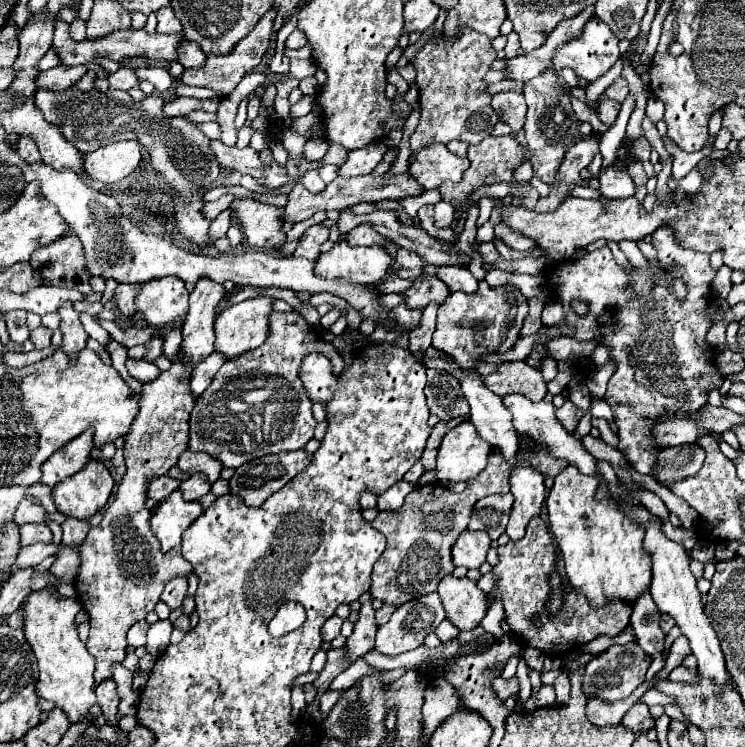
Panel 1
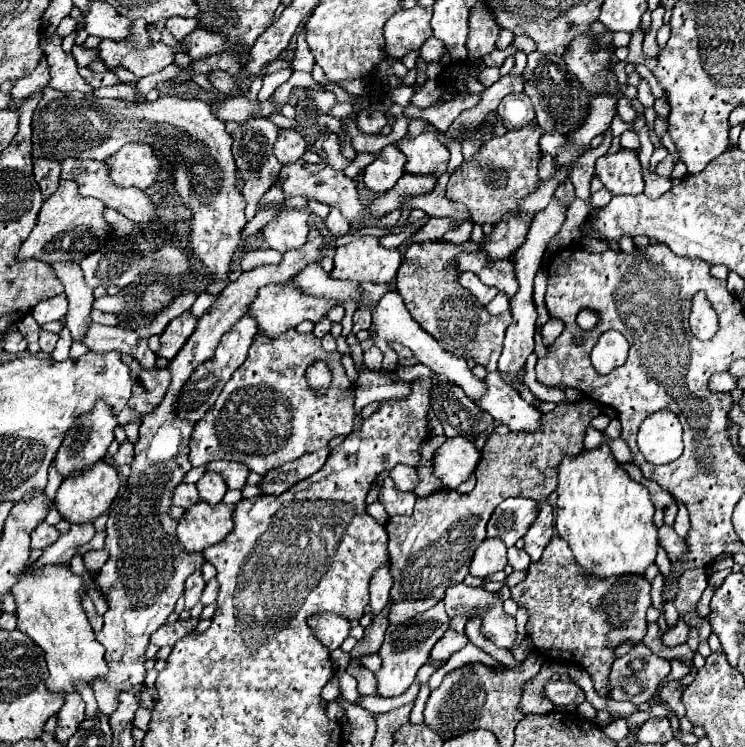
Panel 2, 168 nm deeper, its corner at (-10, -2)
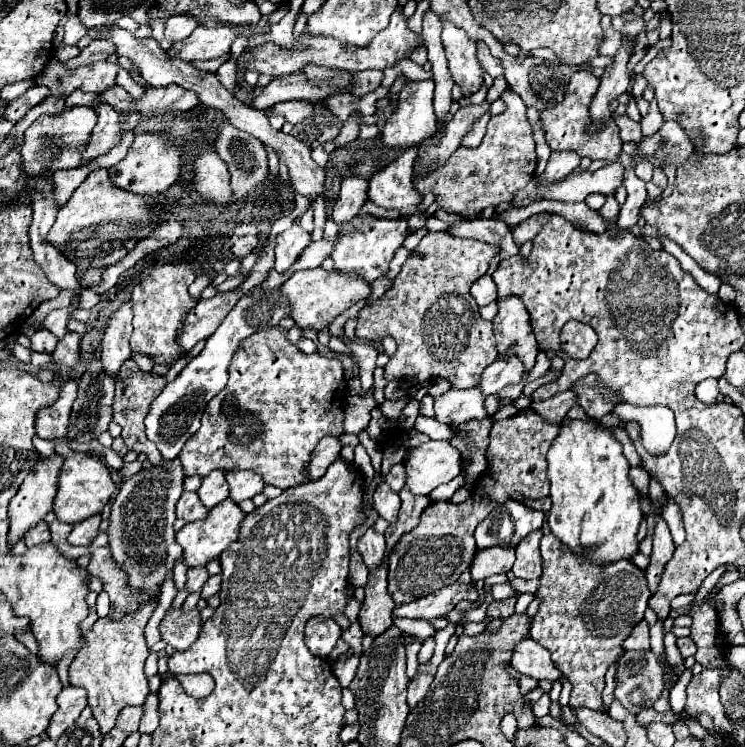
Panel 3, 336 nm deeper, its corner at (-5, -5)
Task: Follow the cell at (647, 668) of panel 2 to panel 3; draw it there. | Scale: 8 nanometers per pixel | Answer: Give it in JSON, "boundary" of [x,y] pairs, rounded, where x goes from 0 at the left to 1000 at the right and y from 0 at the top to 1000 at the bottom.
{"boundary":[[[840,871],[830,888],[827,936],[846,954],[872,949],[891,922],[891,893],[875,871]]]}

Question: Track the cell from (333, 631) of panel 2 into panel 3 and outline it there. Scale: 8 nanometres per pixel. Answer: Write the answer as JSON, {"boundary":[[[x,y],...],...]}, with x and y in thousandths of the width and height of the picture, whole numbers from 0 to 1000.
{"boundary":[[[419,826],[411,834],[411,866],[416,874],[427,880],[440,880],[443,871],[448,869],[451,858],[456,855],[459,842],[448,829],[435,829],[435,826]]]}

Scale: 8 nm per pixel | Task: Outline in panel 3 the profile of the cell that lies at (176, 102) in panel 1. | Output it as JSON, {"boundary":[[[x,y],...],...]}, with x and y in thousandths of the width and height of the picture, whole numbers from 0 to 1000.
{"boundary":[[[384,135],[384,138],[370,138],[362,143],[362,149],[376,151],[384,157],[384,162],[389,162],[392,167],[408,162],[411,157],[419,154],[421,149],[421,138],[419,135]]]}

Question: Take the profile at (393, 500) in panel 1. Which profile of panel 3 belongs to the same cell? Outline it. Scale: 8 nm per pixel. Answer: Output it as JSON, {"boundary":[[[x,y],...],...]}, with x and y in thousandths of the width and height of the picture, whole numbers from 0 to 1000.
{"boundary":[[[510,647],[510,652],[502,657],[502,681],[505,687],[518,695],[521,700],[529,700],[529,695],[534,695],[534,684],[537,684],[537,665],[534,660],[523,657],[523,652],[518,647]]]}

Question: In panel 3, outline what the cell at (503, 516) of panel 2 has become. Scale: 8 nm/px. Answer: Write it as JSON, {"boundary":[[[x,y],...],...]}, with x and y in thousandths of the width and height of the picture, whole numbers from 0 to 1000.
{"boundary":[[[679,671],[639,705],[639,730],[642,735],[663,730],[693,732],[709,714],[725,708],[728,697],[728,684],[717,684],[695,671]]]}

